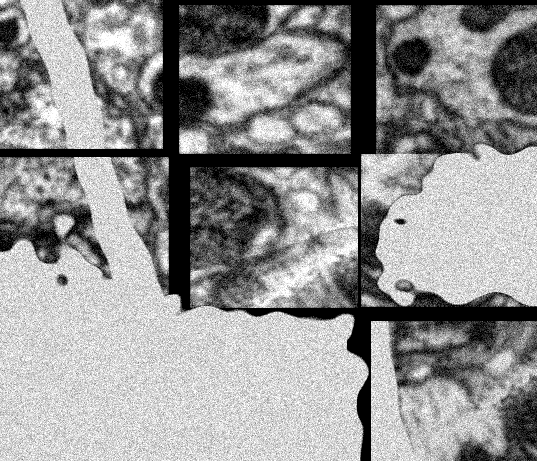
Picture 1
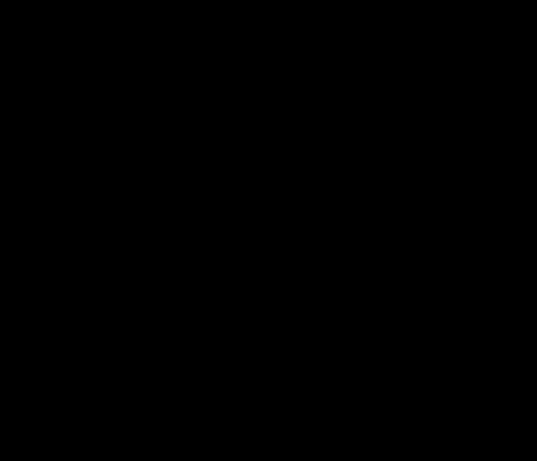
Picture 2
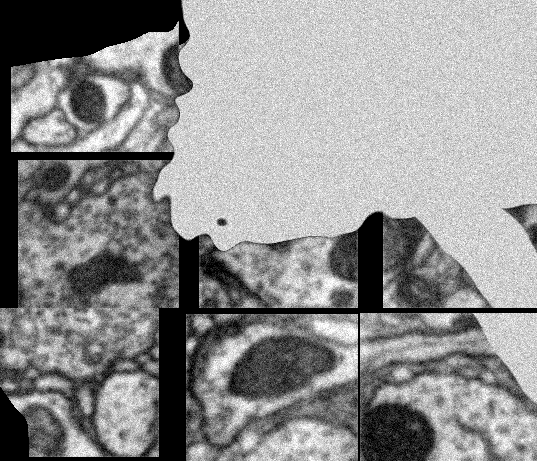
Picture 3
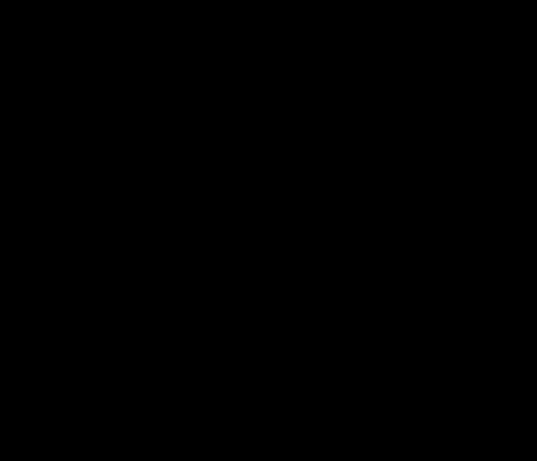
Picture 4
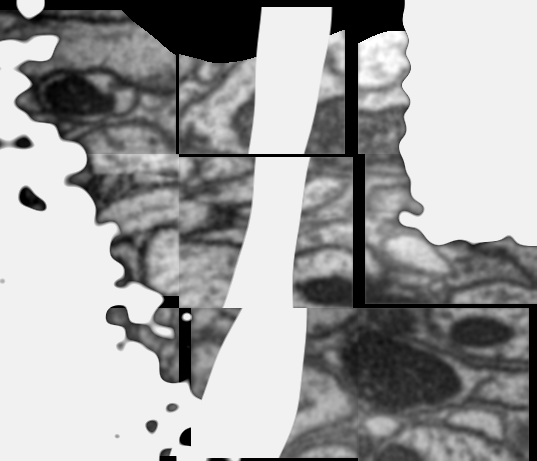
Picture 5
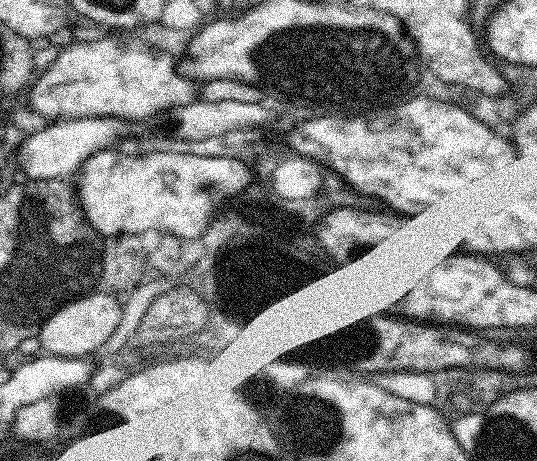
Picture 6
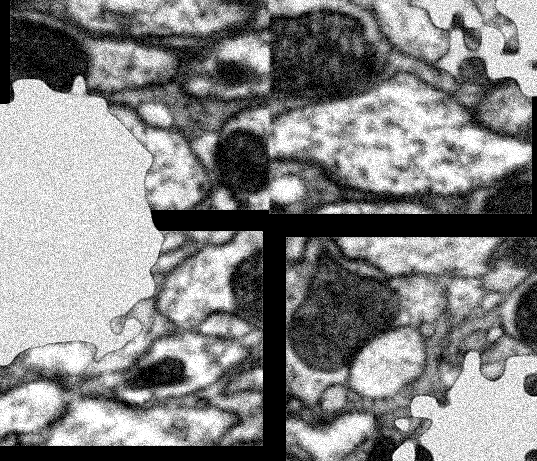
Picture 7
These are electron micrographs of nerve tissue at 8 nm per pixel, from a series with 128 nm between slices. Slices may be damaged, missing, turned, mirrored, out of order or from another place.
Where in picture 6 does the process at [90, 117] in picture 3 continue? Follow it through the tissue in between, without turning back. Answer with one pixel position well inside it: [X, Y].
[115, 1]

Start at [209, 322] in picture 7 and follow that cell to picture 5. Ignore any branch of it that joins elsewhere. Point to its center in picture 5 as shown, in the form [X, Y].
[216, 166]

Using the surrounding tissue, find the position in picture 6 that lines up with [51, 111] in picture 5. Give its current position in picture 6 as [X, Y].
[68, 10]

